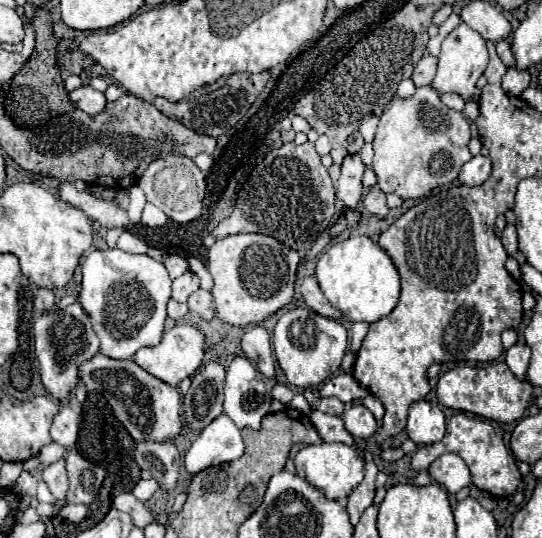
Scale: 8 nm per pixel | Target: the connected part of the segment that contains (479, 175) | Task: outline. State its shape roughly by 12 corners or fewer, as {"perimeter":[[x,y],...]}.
{"perimeter":[[476,155],[464,163],[458,179],[476,187],[490,177],[490,159]]}

